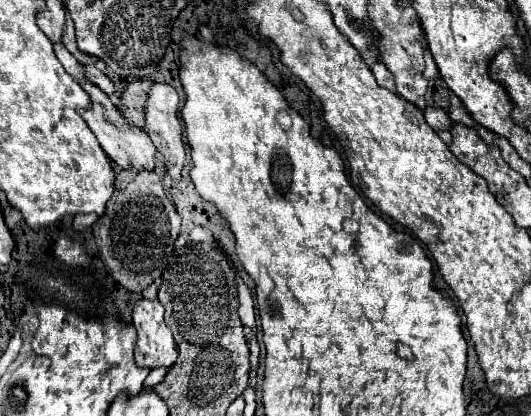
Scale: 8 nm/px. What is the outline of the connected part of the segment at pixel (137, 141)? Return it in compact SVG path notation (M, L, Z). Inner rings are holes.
M87 82L87 84L83 84L83 90L91 96L93 110L81 110L81 116L85 118L85 122L97 136L105 154L113 160L115 170L117 172L121 172L121 170L137 170L137 172L155 170L155 146L153 146L151 138L141 128L129 126L129 122L125 122L125 118L121 118L121 112L115 108L115 104L109 100L109 96L101 88Z

